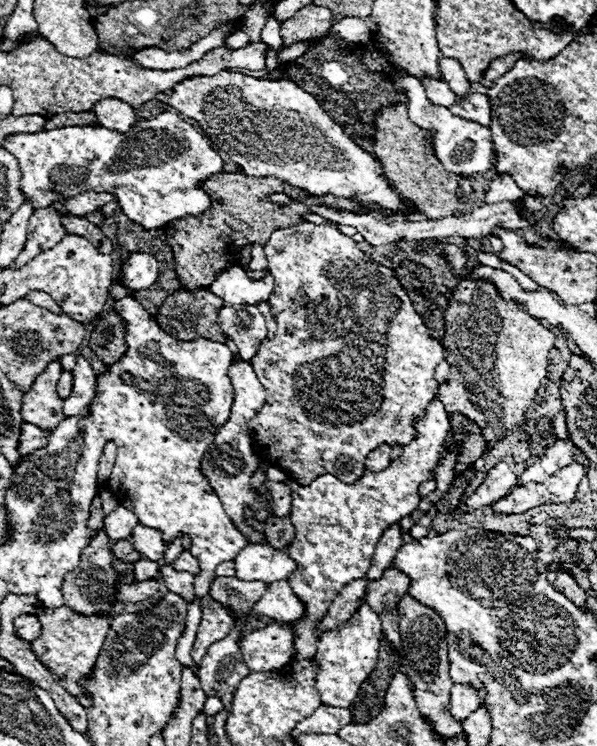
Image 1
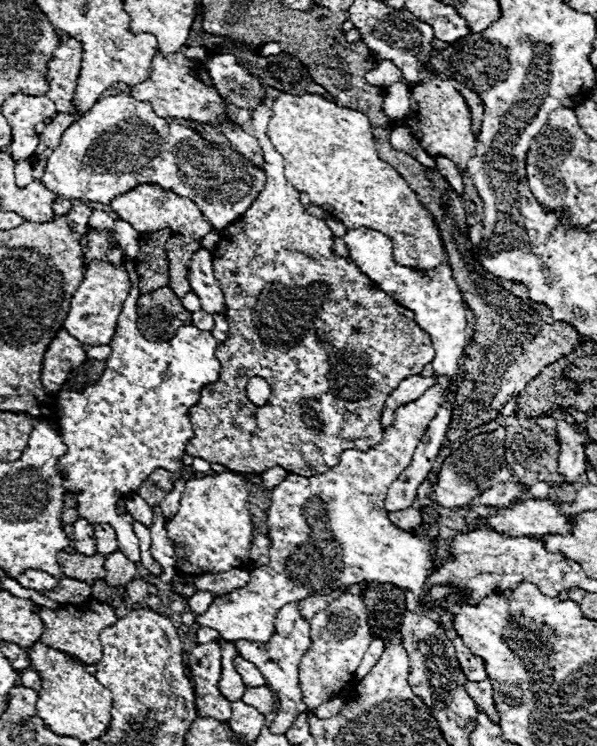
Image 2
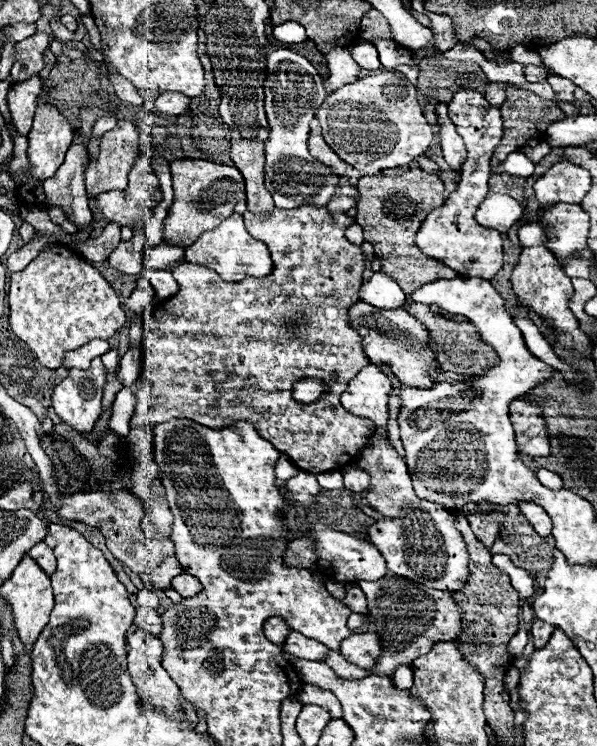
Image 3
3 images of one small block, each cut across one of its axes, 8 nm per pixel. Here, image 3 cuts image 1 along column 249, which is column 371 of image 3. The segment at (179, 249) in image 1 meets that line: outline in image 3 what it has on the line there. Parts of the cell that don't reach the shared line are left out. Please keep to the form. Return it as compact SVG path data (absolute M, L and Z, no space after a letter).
M408 170L400 176L364 176L358 180L358 192L360 198L356 202L356 224L364 228L364 240L374 246L374 252L382 264L382 272L396 280L406 294L412 294L416 288L434 280L458 278L456 270L422 254L414 244L414 236L428 212L444 204L444 182L438 174Z

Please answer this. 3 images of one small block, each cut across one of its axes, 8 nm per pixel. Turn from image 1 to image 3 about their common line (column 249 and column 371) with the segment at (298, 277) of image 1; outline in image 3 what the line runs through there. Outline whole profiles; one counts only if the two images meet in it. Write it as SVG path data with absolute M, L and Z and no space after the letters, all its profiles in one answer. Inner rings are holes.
M304 206L300 210L298 208L296 210L274 208L272 212L268 212L264 216L258 216L258 214L252 214L252 212L244 212L242 216L244 216L248 232L256 240L260 240L268 246L268 250L272 254L272 262L274 262L272 274L260 278L248 277L242 282L224 282L224 280L220 280L220 276L216 272L208 270L204 266L198 266L198 264L184 262L184 264L172 268L172 276L178 282L178 292L172 298L168 298L158 310L154 310L150 316L144 318L144 340L141 346L143 369L141 375L144 384L146 382L150 384L150 394L148 394L148 398L144 396L144 384L136 392L136 408L132 412L130 426L144 426L144 424L152 426L152 424L158 424L160 420L168 420L168 418L176 418L176 416L196 420L198 424L208 424L210 428L220 428L220 424L228 424L228 420L248 420L248 422L256 424L256 430L260 432L260 436L270 440L282 454L286 454L290 460L294 460L294 464L298 468L302 468L306 472L312 472L312 474L320 474L320 472L326 472L326 470L340 470L340 468L348 466L350 462L354 464L354 460L360 452L360 444L364 444L364 436L368 436L368 432L372 428L370 420L348 414L340 404L340 394L342 394L344 386L348 384L348 380L352 380L352 376L356 376L356 372L360 368L364 368L364 364L370 364L370 360L364 354L364 348L360 344L360 336L356 336L356 332L350 328L348 316L346 316L348 306L358 302L358 288L362 284L362 270L364 270L364 254L362 254L360 246L350 244L344 236L344 230L354 224L354 218L350 218L346 214L330 216L326 206L324 208ZM304 378L322 380L328 386L328 392L324 392L316 402L310 402L310 404L296 402L292 398L292 384L296 384Z

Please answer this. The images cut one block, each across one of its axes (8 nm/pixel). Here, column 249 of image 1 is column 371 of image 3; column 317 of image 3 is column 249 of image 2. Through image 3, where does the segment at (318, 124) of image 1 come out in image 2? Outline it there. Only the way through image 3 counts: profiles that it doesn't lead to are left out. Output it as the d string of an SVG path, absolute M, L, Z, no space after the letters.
M226 102L226 106L228 106L228 116L230 116L230 120L234 122L234 124L244 124L244 122L248 122L250 120L250 112L248 110L244 110L244 108L230 108L230 104Z

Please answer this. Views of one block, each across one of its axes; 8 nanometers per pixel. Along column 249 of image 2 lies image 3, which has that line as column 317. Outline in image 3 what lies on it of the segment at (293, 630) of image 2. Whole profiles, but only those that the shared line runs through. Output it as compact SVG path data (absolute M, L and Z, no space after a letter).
M290 632L286 642L284 642L284 652L296 656L296 658L306 658L306 660L324 660L324 652L328 648L312 638L302 636L300 632Z

